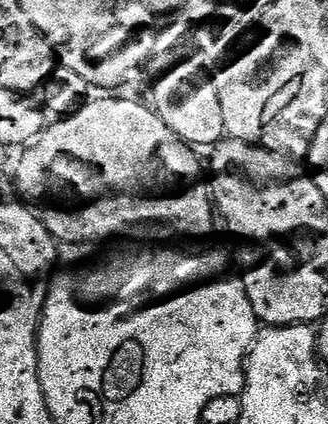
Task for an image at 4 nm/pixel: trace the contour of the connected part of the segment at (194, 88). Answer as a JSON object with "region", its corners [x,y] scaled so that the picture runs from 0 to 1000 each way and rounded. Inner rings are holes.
{"region":[[[558,144],[543,146],[530,158],[521,160],[518,167],[494,170],[482,179],[485,189],[473,196],[473,208],[460,215],[460,233],[457,241],[466,245],[466,259],[476,262],[479,269],[491,276],[491,285],[503,285],[503,295],[515,295],[515,304],[527,304],[527,314],[540,314],[540,323],[555,328],[561,337],[579,342],[585,349],[610,351],[607,347],[631,347],[628,351],[652,349],[655,340],[671,335],[683,325],[686,311],[680,304],[680,278],[674,276],[674,238],[662,229],[662,210],[649,200],[649,191],[643,189],[643,177],[634,175],[616,156],[591,153],[595,158],[579,158],[576,151],[558,149]]]}

